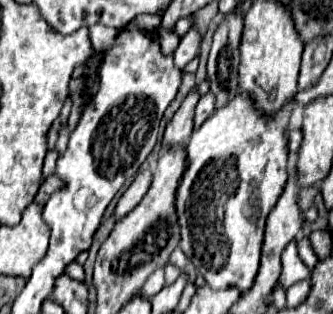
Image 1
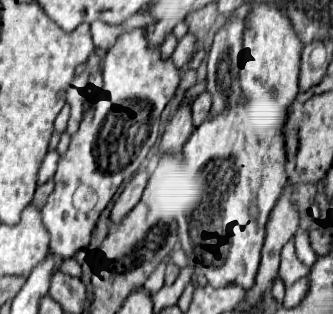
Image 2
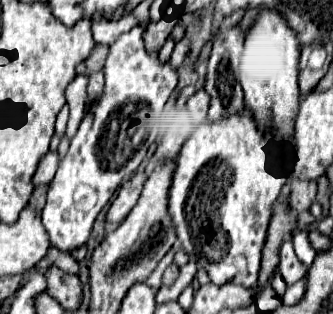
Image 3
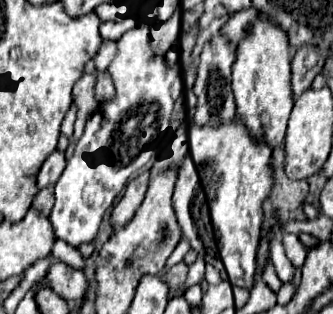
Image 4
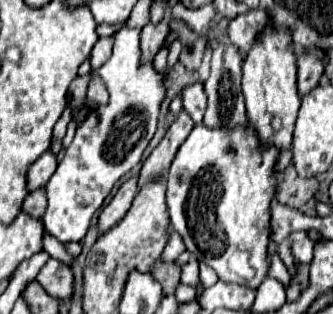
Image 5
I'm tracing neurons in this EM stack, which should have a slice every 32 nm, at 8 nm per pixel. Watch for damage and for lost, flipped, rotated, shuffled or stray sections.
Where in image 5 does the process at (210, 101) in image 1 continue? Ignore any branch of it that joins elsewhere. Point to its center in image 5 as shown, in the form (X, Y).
(195, 97)

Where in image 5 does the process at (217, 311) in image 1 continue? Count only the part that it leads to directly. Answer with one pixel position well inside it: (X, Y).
(226, 296)

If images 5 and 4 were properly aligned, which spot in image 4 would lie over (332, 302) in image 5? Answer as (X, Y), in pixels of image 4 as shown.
(325, 303)

